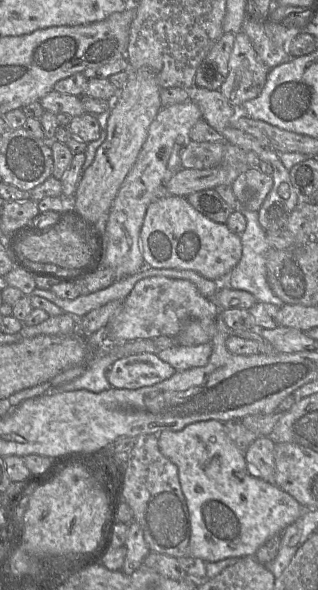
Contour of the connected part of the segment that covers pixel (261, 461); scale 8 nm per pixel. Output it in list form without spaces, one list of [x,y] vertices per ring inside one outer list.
[[[257,437],[244,452],[250,473],[271,484],[275,484],[275,444],[270,437]]]

